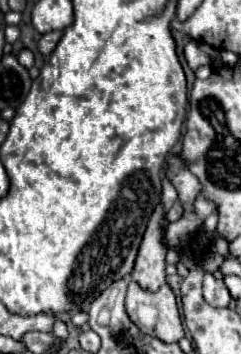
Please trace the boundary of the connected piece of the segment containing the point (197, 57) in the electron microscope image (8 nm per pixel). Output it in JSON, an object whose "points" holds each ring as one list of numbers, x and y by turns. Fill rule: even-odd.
{"points":[[190,41,190,43,184,47,184,57,186,57,190,69,194,69,194,71,196,71,198,67,202,67,202,65,210,65,210,57,198,47,196,41]]}

